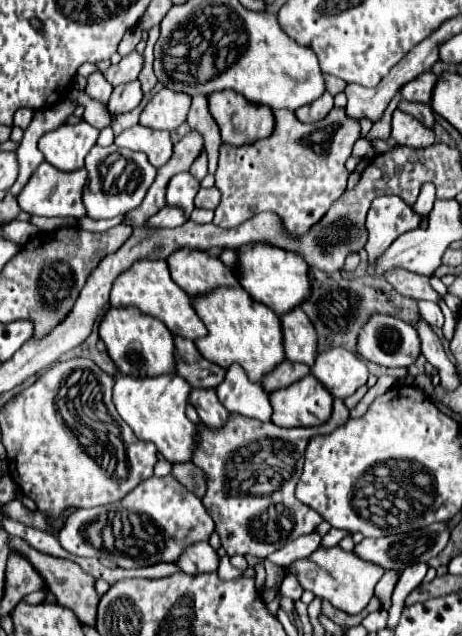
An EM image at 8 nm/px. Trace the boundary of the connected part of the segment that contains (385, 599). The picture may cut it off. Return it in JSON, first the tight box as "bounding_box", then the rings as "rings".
{"bounding_box":[375,570,401,610],"rings":[[[387,570],[387,572],[381,576],[381,580],[377,582],[377,586],[375,586],[375,594],[381,598],[385,610],[391,608],[391,592],[393,592],[397,580],[399,580],[399,574],[401,574],[399,570]]]}

